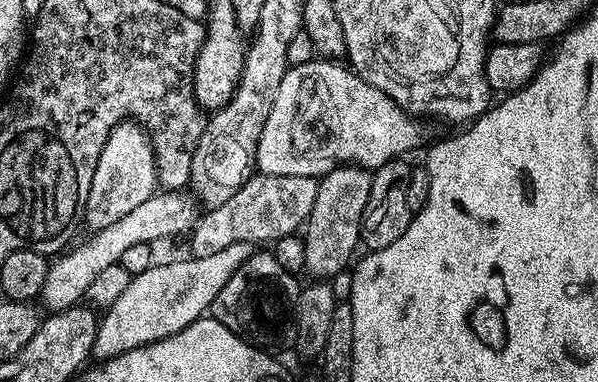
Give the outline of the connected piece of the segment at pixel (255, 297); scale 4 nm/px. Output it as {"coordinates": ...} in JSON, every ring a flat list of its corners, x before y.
{"coordinates":[[254,251,235,272,208,310,228,331,242,337,258,349,271,355,281,354,281,349,293,350,296,346,296,319,300,281,277,262,273,252]]}

